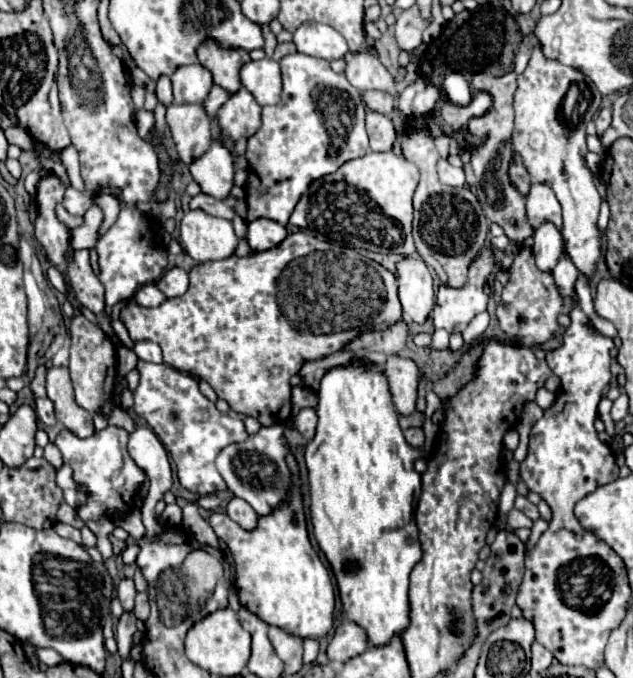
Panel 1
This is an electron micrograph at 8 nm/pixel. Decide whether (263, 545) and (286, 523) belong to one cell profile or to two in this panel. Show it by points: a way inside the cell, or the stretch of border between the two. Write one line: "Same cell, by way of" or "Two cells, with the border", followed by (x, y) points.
Same cell, by way of (273, 535)

